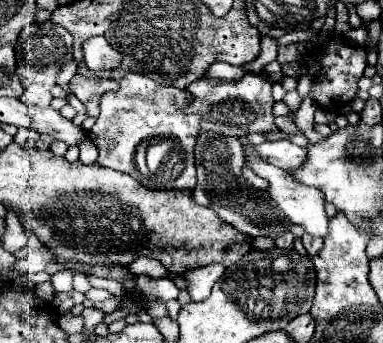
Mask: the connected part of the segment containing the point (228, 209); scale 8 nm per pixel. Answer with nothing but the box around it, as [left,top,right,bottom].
[192,132,290,238]

